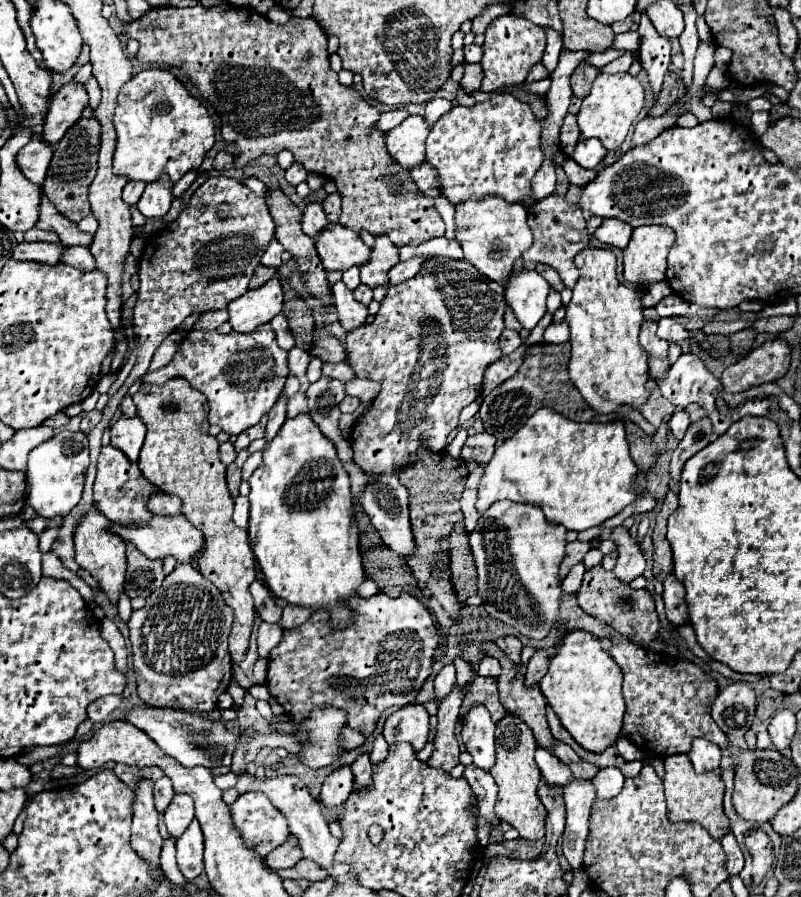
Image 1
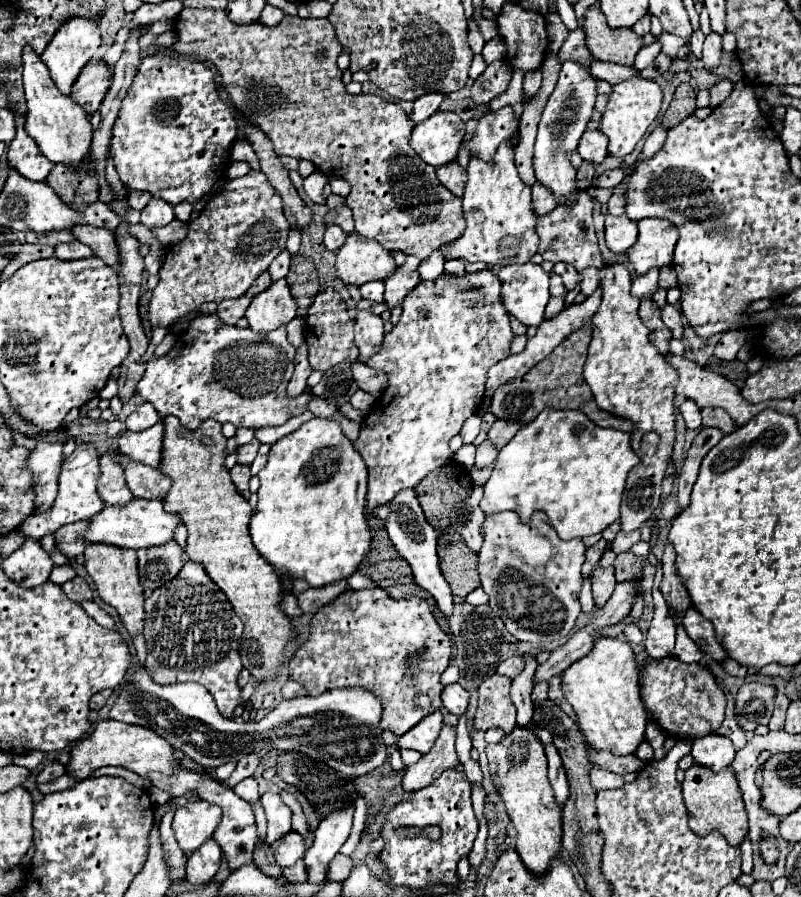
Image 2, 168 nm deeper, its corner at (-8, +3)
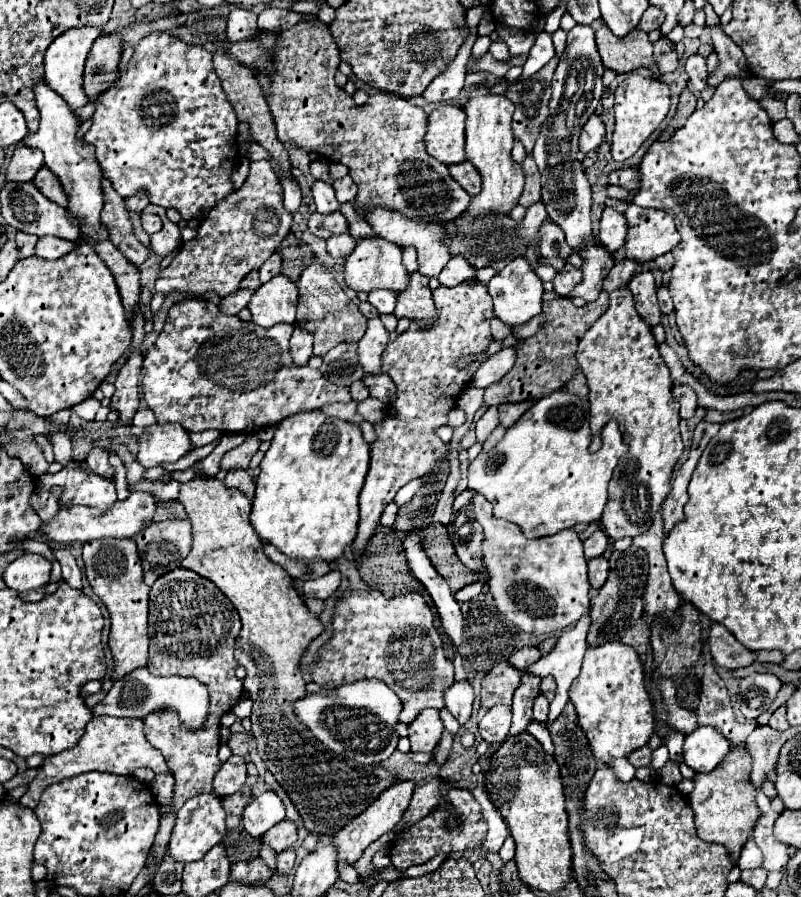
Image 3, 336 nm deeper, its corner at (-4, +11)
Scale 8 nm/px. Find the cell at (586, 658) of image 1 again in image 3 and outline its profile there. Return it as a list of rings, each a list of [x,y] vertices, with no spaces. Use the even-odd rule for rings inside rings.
[[[623,642],[587,648],[577,680],[569,688],[579,724],[597,760],[609,762],[647,744],[653,734],[653,706],[643,686],[643,662],[633,646]]]

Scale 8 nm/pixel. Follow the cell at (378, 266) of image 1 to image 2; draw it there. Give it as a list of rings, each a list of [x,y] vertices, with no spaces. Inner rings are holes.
[[[407,256],[405,264],[399,266],[397,272],[389,276],[389,280],[385,280],[385,302],[389,304],[389,310],[401,306],[405,296],[421,284],[421,276],[417,270],[419,264],[421,260],[417,256]]]

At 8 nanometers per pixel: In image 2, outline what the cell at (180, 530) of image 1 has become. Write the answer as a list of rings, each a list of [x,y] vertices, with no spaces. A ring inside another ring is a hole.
[[[133,498],[127,506],[107,506],[101,514],[93,516],[89,520],[89,528],[83,534],[87,544],[111,544],[119,548],[149,548],[165,544],[173,538],[173,532],[179,524],[179,516],[167,514],[163,510],[161,500],[145,500],[145,498]]]

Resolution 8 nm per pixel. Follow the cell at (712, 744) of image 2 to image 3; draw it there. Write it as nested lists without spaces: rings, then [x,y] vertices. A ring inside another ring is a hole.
[[[699,726],[695,732],[685,736],[683,758],[695,772],[711,772],[729,754],[729,740],[715,728]]]

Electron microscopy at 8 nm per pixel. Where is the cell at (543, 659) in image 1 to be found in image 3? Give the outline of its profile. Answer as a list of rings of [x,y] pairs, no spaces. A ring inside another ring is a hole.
[[[539,694],[537,700],[535,700],[535,704],[533,704],[533,716],[535,716],[535,720],[545,722],[547,720],[547,712],[549,712],[549,700],[543,694]]]

